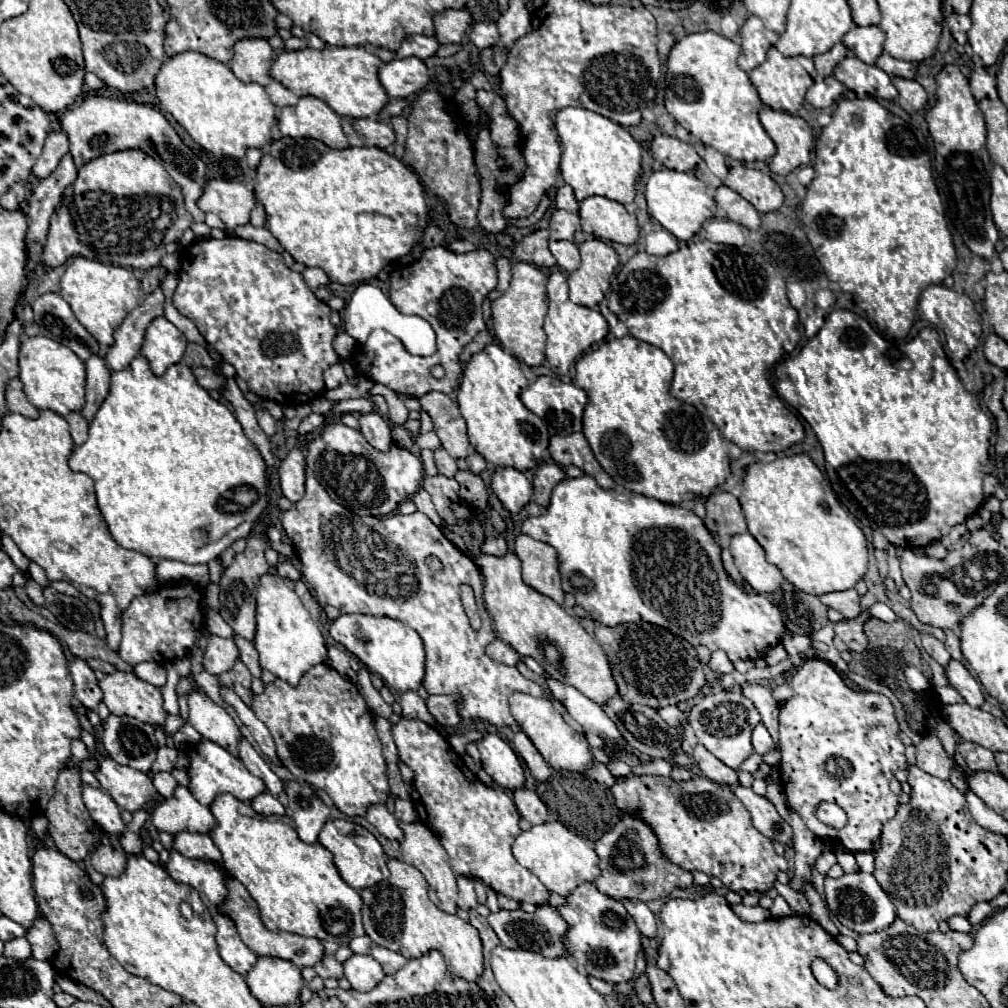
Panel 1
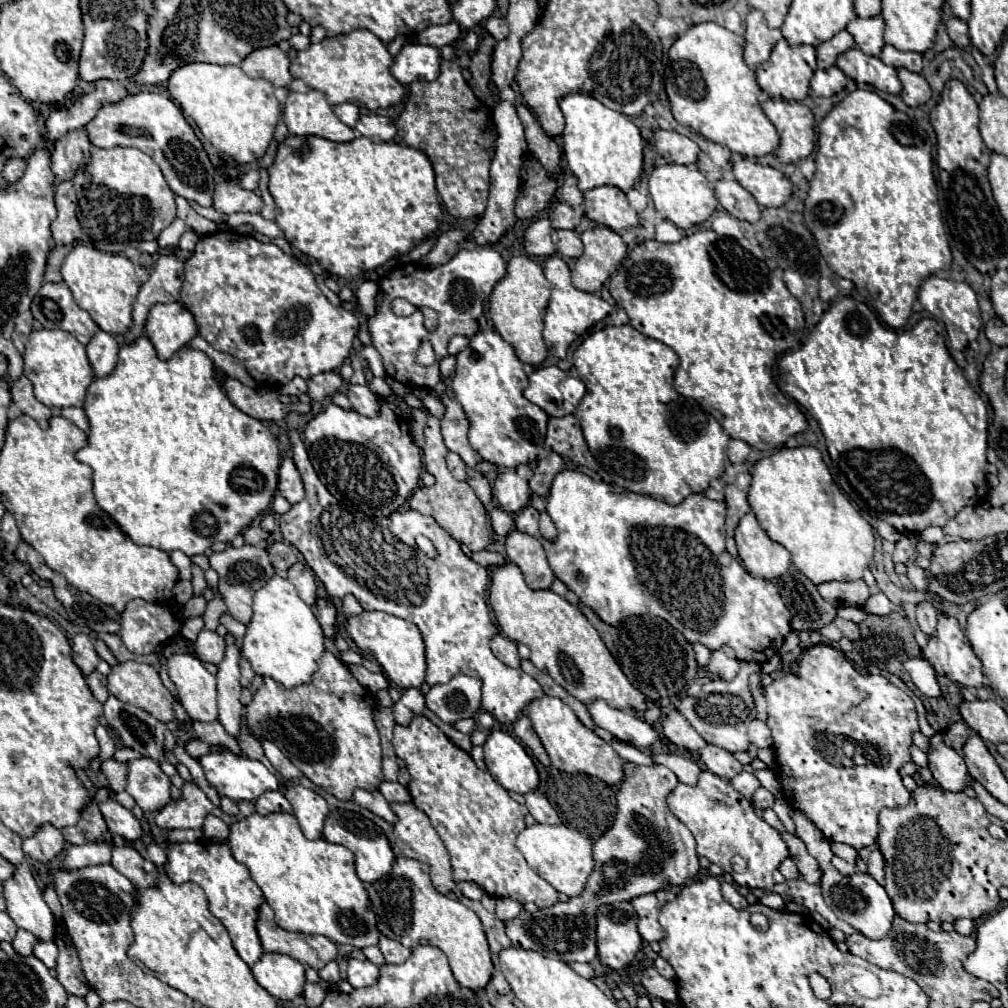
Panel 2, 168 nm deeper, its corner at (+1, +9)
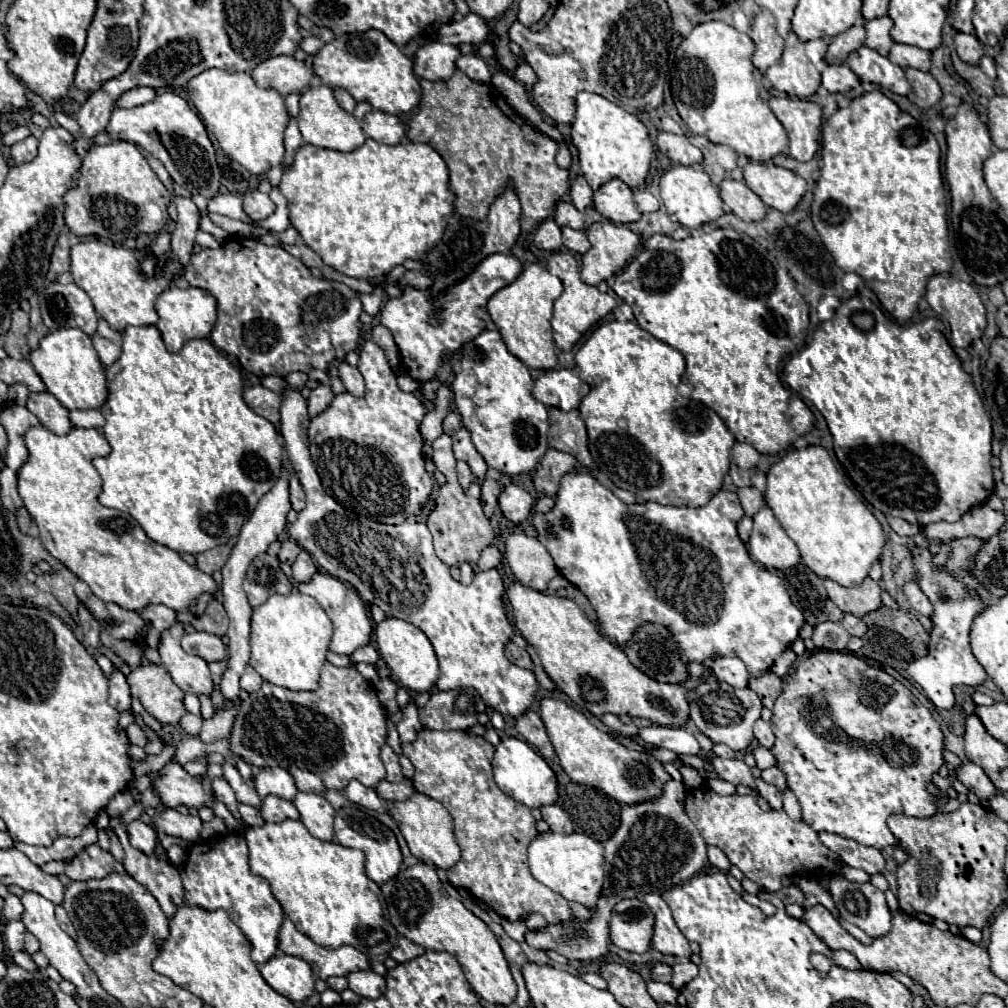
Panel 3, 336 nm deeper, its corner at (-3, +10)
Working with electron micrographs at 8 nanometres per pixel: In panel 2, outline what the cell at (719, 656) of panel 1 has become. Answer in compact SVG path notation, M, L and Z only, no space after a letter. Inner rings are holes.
M713 651L711 653L711 661L707 665L707 671L725 679L725 681L731 681L735 679L737 671L739 671L739 661L737 659L729 659L725 653L721 651Z

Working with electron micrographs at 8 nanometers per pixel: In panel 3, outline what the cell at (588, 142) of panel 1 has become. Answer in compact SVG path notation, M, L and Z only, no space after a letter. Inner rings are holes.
M591 92L577 94L577 112L571 126L571 140L579 152L583 176L593 190L613 178L623 180L629 188L639 188L645 182L653 156L653 144L649 140L647 128L637 116L625 112L603 96Z

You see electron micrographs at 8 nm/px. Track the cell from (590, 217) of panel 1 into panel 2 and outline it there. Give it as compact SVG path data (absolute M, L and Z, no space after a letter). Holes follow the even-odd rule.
M595 187L585 193L585 215L613 231L635 227L639 217L619 187Z

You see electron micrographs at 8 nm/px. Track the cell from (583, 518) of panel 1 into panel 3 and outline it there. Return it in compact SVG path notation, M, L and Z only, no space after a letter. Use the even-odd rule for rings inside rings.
M569 472L569 474L565 474L565 478L561 478L559 492L557 492L555 497L555 506L549 512L545 512L545 514L535 512L531 516L531 524L537 530L537 540L553 556L557 570L589 598L589 602L597 610L599 628L607 634L605 638L611 644L627 642L631 638L631 634L635 632L635 628L639 624L643 624L643 622L659 622L659 624L671 628L671 632L675 634L675 640L679 642L679 646L683 650L683 660L685 662L693 662L693 660L705 662L707 658L715 658L715 656L737 656L737 658L741 658L745 662L745 666L751 672L751 676L761 676L761 674L765 674L773 666L777 656L795 642L795 638L799 636L801 626L805 624L805 618L803 618L801 610L795 608L795 604L791 602L791 598L789 598L789 594L785 590L783 578L773 574L773 572L767 572L765 568L757 568L753 564L753 560L749 558L749 552L747 552L745 544L737 536L737 522L741 520L741 516L743 516L743 508L741 508L739 498L737 498L735 492L719 490L705 506L699 506L699 508L675 508L675 506L663 506L663 504L657 504L657 502L625 504L609 488L601 486L591 474L587 474L587 472L573 472L571 474ZM547 526L553 526L553 530L559 534L559 538L555 538L555 540L547 538L547 534L545 534Z

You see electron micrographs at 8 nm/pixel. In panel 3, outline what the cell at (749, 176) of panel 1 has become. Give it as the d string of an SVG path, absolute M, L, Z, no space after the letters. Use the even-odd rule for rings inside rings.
M747 162L743 168L745 184L771 208L791 212L807 190L801 176L773 162Z

